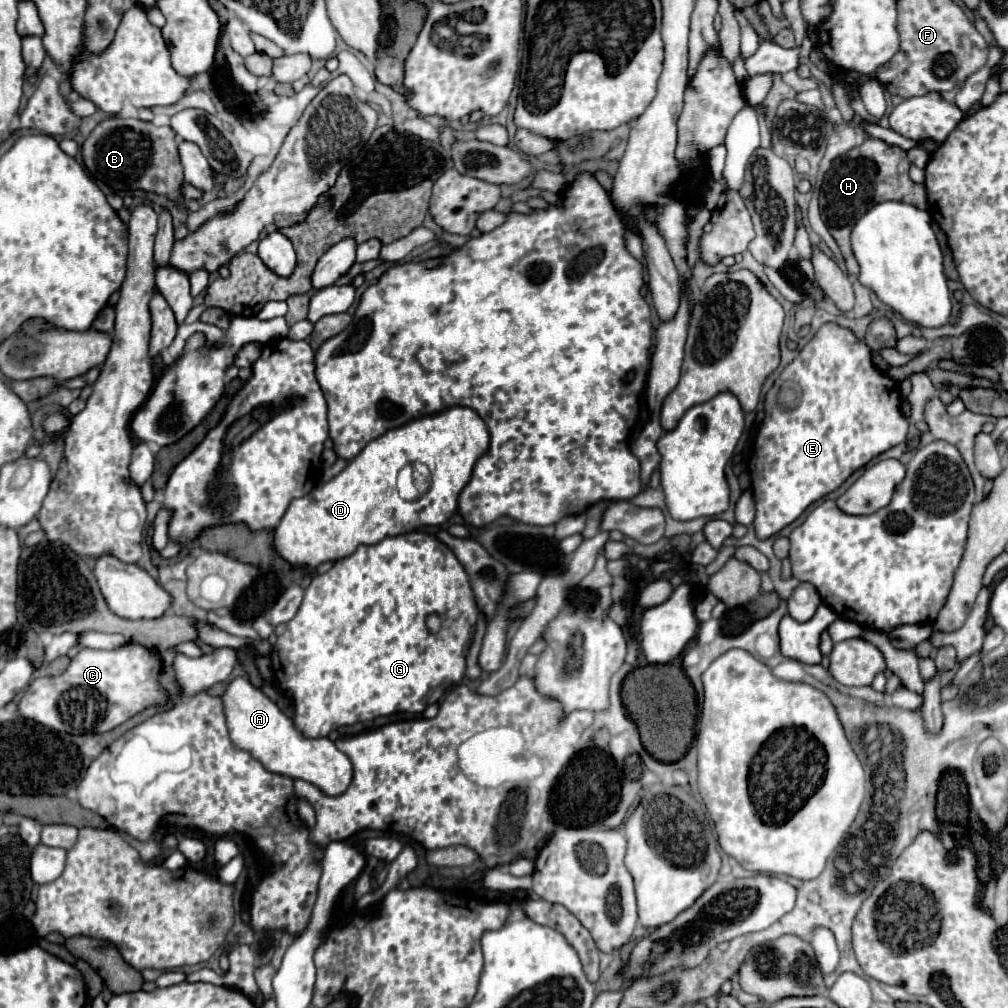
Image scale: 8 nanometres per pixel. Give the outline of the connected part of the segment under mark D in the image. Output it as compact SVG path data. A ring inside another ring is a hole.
M462 406L448 408L446 412L438 412L434 416L422 416L404 426L392 428L390 432L366 444L366 448L356 458L352 458L338 476L328 480L326 484L316 486L310 494L292 500L284 518L274 528L274 546L278 554L284 560L288 560L292 566L316 568L322 562L350 556L360 544L378 544L386 536L414 532L422 526L440 526L446 520L450 520L450 516L456 512L458 494L468 484L474 470L474 462L488 452L488 446L490 446L490 432L484 420L472 408L462 408ZM412 462L415 462L413 463L414 478L418 480L418 500L404 500L398 494L396 478L398 472ZM429 472L432 476L430 488L428 488L429 483L425 484L423 479L424 477L428 479Z

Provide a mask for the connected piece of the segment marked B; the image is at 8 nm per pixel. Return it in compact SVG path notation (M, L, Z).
M106 118L102 120L86 138L80 148L82 164L86 172L96 180L108 184L112 190L152 190L170 196L180 208L196 210L200 204L196 200L186 200L180 194L182 166L178 158L176 134L170 126L154 126L138 118Z

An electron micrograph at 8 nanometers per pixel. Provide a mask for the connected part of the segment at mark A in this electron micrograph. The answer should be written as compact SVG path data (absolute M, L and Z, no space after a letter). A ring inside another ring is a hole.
M236 678L222 696L230 740L238 750L250 752L270 772L290 778L302 778L330 796L342 794L352 780L352 764L328 738L306 738L296 730L292 720L262 690L254 688L246 678Z

